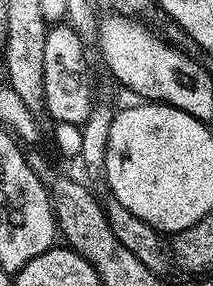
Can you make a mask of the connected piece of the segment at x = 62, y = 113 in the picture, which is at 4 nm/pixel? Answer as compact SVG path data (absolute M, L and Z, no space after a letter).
M57 22L45 33L43 42L43 90L45 91L44 111L49 112L50 121L62 124L84 124L91 112L94 99L89 90L89 74L85 70L83 41L68 23Z

